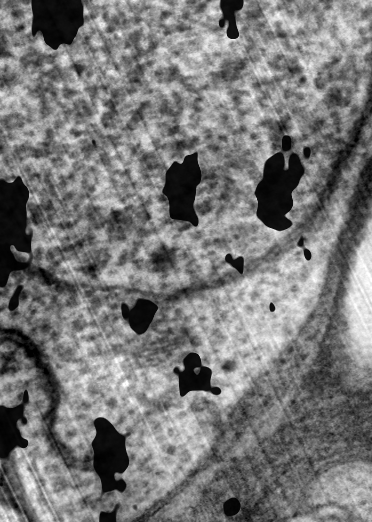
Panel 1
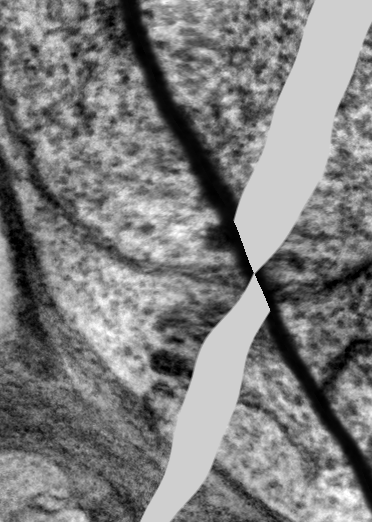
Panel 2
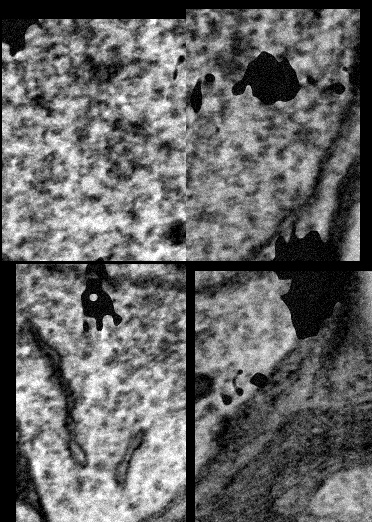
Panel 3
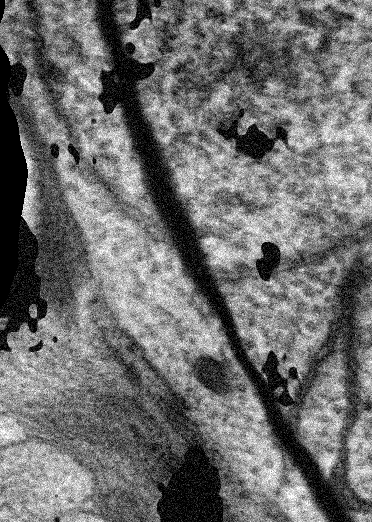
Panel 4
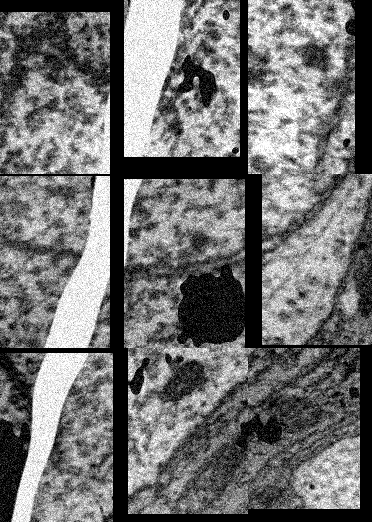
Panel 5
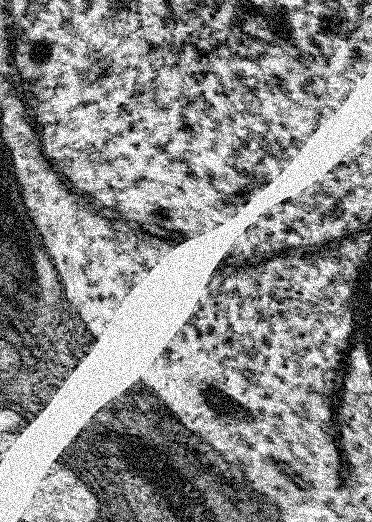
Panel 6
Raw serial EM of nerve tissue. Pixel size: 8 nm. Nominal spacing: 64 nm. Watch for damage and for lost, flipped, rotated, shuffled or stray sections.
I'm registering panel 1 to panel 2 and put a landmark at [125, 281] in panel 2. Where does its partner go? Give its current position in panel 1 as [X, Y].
[229, 294]

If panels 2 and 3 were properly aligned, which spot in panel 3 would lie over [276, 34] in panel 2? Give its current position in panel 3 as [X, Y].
[61, 52]

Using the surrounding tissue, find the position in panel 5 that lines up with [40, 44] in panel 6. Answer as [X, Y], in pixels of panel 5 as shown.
[317, 48]

